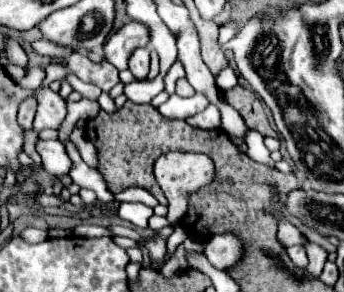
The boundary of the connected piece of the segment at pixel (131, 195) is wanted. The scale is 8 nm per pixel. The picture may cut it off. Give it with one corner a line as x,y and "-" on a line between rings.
130,187
126,191
120,191
118,195
114,195
114,199
116,201
138,201
138,203
144,203
148,207
156,207
158,205
156,197
152,193
148,193
146,189
142,189
142,187

